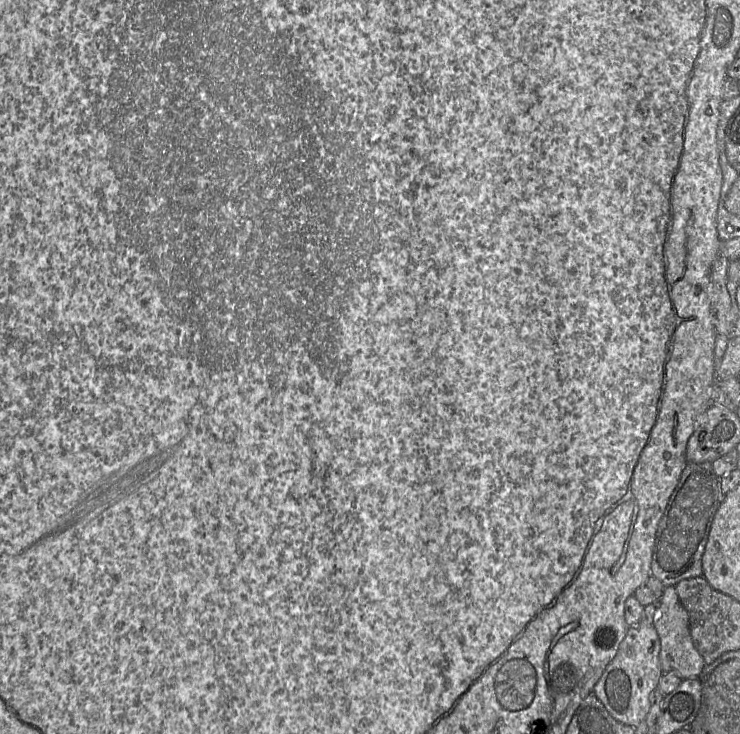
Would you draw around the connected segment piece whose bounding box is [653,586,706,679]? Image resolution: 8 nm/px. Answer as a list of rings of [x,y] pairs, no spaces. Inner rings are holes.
[[[664,586],[664,591],[659,601],[659,613],[654,619],[653,625],[660,638],[660,663],[663,674],[675,672],[682,679],[699,678],[706,664],[694,646],[689,627],[689,614],[681,603],[675,587]]]

